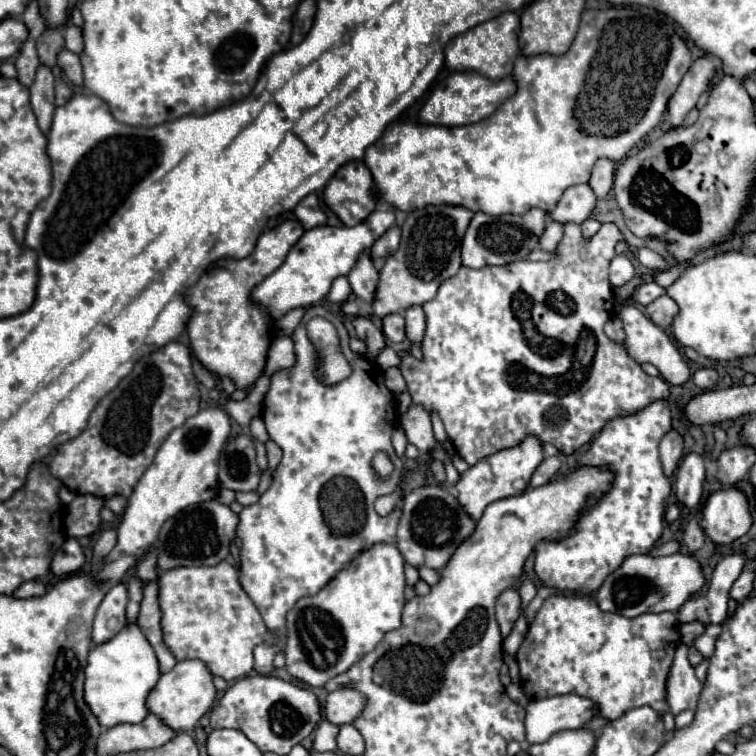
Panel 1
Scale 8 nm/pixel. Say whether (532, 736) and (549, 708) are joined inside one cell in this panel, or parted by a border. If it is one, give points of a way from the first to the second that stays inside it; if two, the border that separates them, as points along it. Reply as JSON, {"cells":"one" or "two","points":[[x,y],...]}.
{"cells":"one","points":[[540,722]]}

